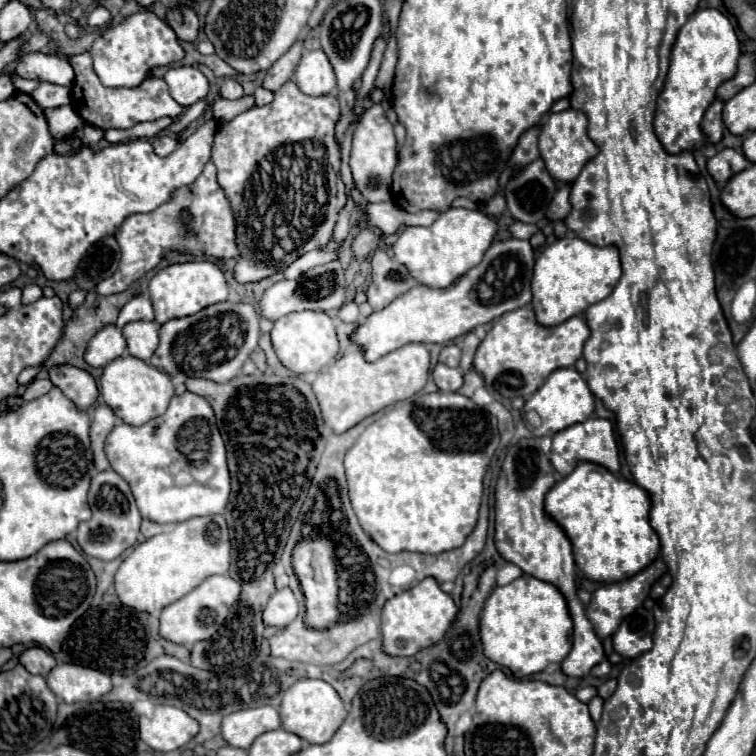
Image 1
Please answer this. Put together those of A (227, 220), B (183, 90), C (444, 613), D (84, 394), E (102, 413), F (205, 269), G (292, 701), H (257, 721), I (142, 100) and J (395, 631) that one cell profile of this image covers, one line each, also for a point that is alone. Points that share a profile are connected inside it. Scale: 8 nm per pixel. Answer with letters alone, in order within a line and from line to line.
A
B
C J
D
E
F
G
H
I

